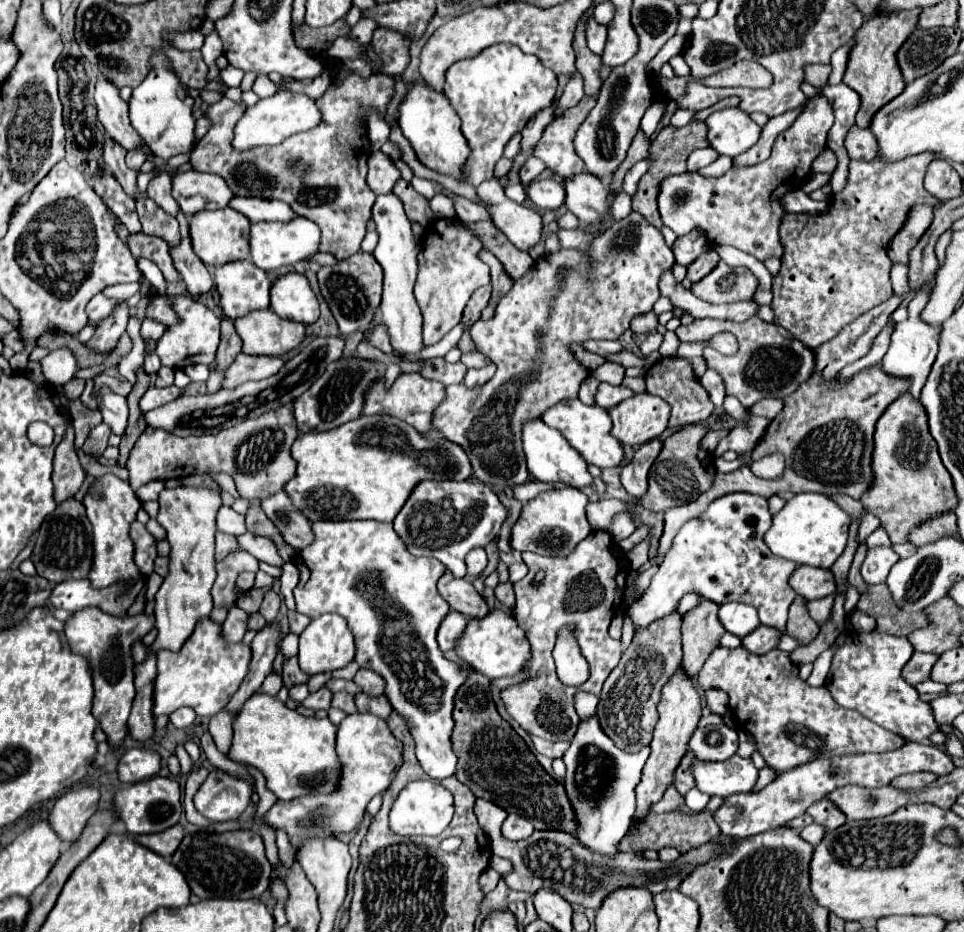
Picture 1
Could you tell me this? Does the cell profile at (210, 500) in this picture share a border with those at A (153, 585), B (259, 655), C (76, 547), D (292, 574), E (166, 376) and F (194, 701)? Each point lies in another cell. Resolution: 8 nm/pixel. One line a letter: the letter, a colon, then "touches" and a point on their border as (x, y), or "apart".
A: touches (158, 589)
B: apart
C: apart
D: apart
E: apart
F: touches (186, 639)

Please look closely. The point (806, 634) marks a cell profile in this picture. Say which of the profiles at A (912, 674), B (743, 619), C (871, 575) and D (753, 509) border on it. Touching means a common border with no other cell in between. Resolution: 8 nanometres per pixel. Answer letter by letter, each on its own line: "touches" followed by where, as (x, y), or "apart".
A: apart
B: apart
C: apart
D: touches (787, 612)

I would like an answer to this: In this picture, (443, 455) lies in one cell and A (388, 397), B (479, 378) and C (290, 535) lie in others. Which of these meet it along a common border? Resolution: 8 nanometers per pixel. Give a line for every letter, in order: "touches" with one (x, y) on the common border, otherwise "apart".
A: touches (395, 417)
B: apart
C: touches (296, 507)

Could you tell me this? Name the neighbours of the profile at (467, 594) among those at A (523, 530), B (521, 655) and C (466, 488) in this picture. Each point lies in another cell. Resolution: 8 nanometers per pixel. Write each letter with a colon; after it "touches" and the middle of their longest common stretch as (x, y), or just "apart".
A: apart
B: touches (479, 617)
C: touches (454, 575)

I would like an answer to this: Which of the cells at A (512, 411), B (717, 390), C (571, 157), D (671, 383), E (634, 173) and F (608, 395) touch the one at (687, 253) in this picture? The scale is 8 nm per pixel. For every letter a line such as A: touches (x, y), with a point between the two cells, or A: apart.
A: touches (673, 254)
B: apart
C: apart
D: apart
E: apart
F: apart

